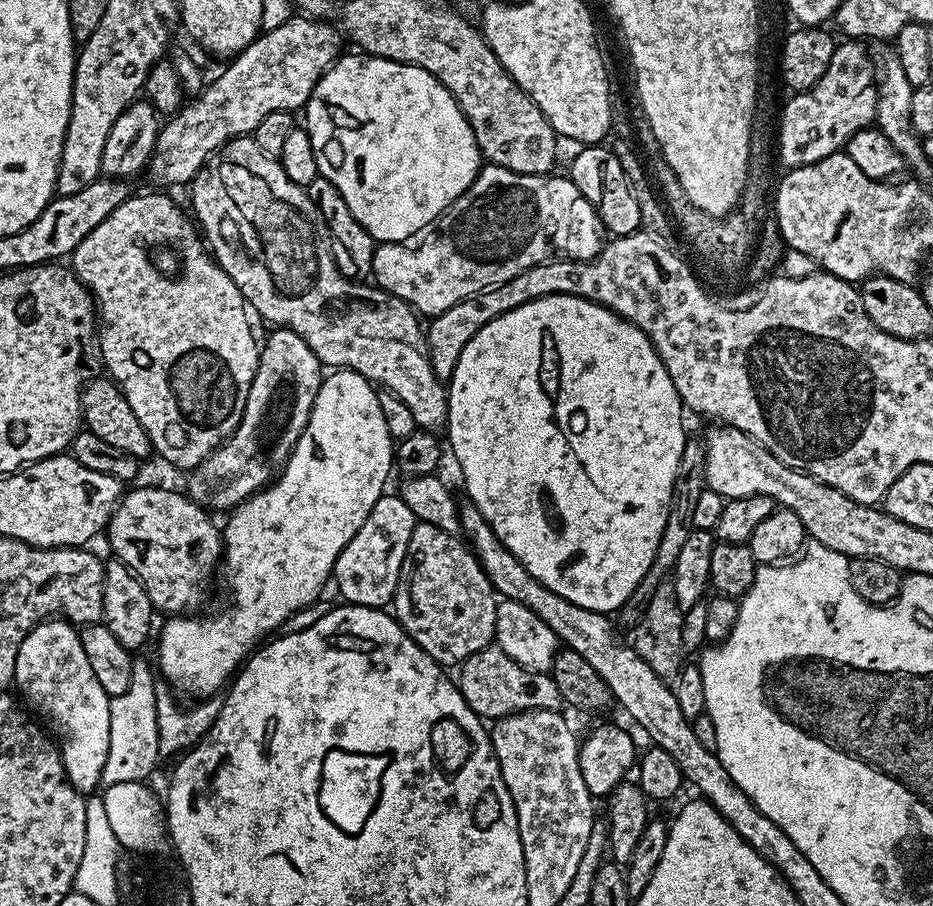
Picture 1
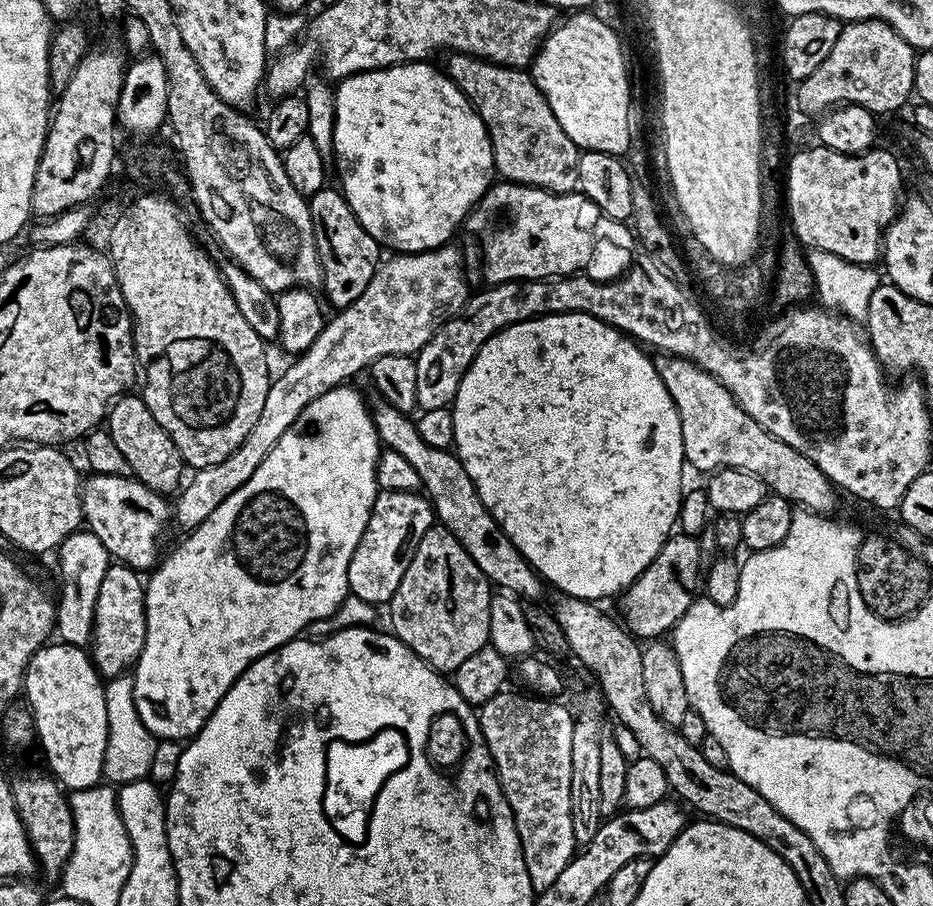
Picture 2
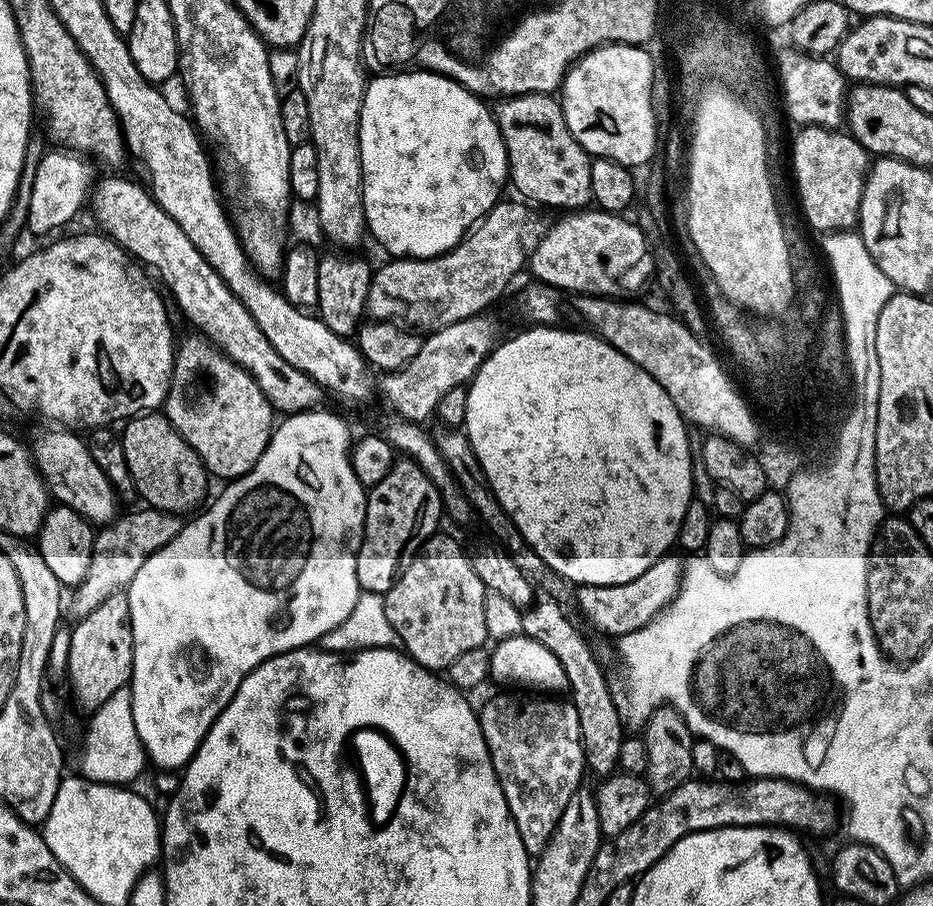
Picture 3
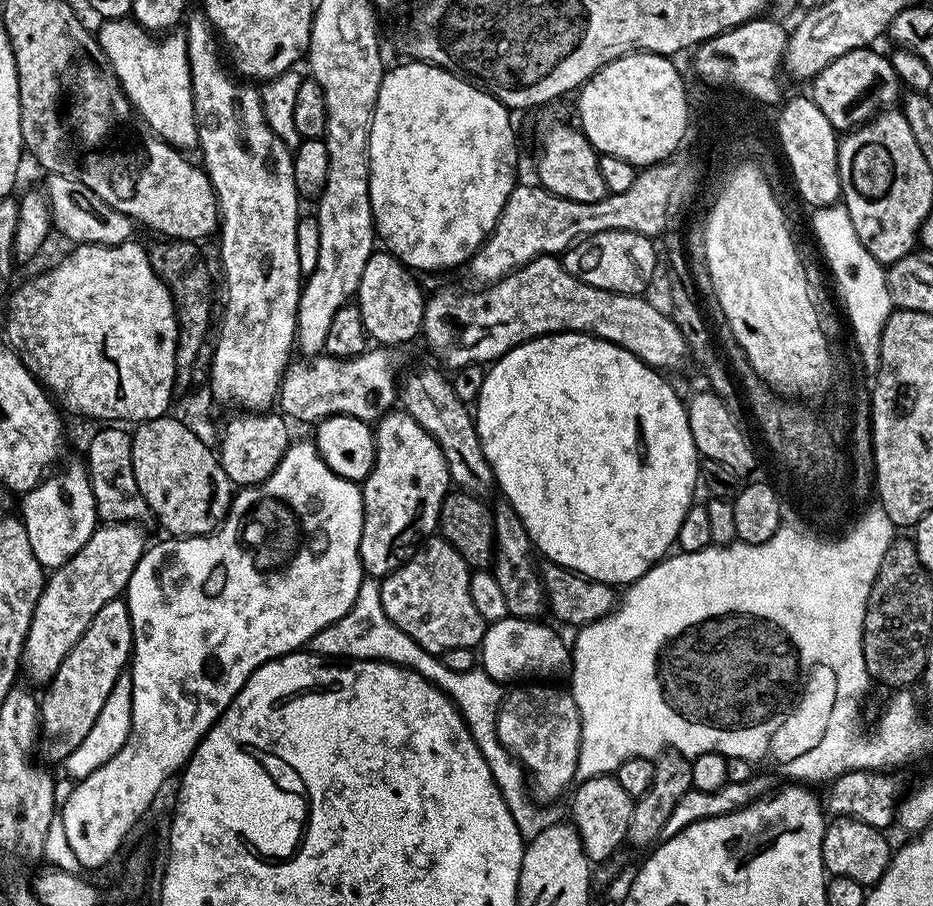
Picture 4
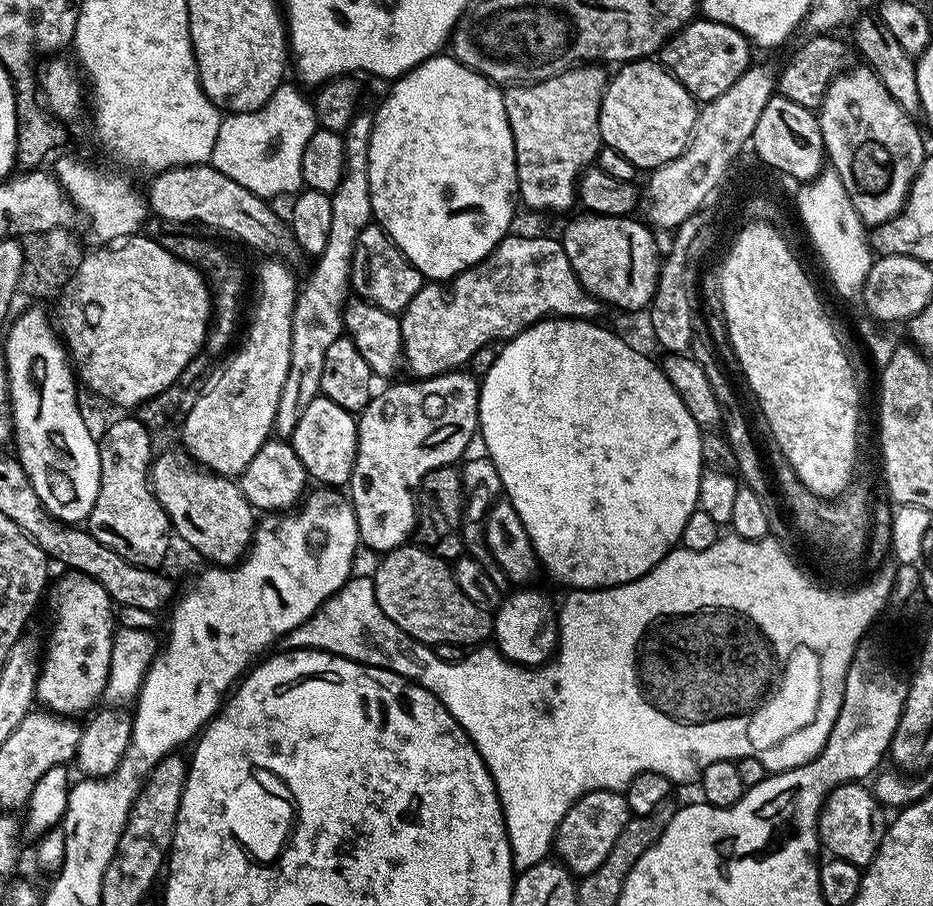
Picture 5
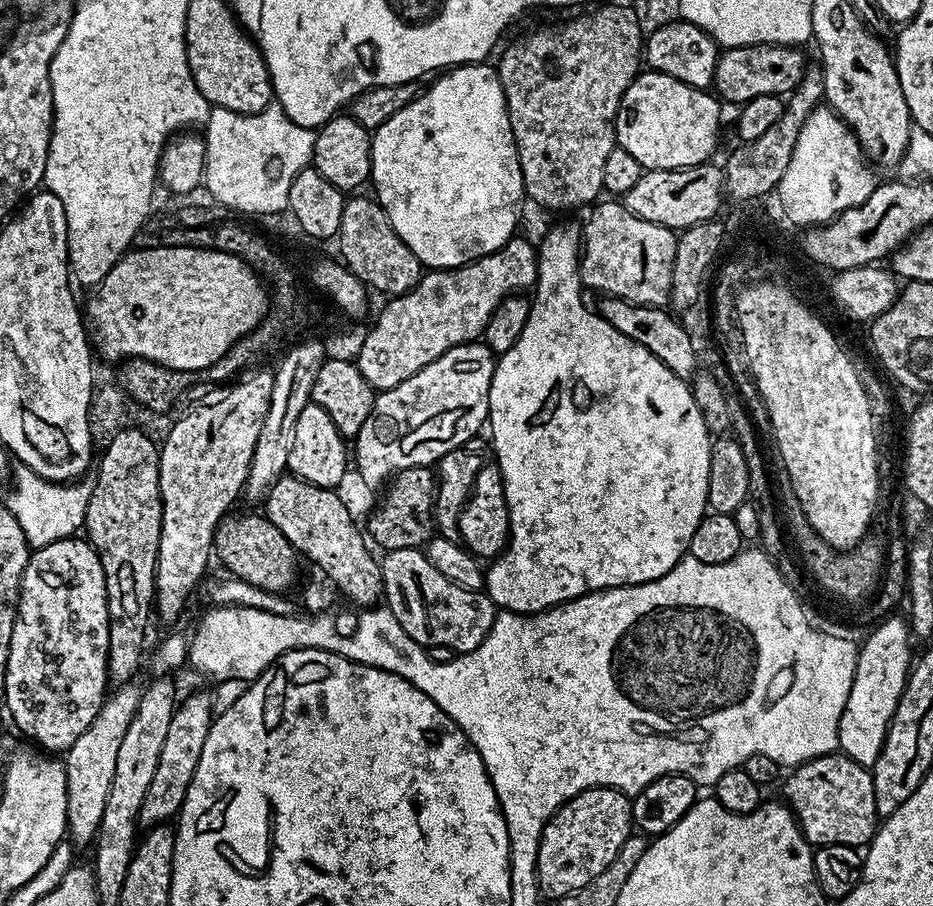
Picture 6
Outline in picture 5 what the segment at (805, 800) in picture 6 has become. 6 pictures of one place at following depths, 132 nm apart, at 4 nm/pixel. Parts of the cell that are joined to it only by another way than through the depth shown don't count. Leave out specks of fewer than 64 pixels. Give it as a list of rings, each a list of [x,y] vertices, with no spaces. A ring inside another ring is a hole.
[[[863,783],[843,784],[828,793],[823,808],[820,809],[820,843],[829,857],[837,856],[846,862],[854,862],[861,870],[876,856],[886,831],[885,809],[876,800],[871,787]]]

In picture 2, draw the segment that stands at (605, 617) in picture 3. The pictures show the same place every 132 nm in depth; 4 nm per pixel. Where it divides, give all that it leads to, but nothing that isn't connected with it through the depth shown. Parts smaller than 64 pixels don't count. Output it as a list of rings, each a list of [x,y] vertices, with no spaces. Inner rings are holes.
[[[683,534],[669,536],[652,560],[652,565],[633,584],[629,584],[619,597],[620,608],[624,611],[623,623],[641,641],[651,642],[671,633],[697,595],[702,577],[699,574],[696,539],[695,536]]]

